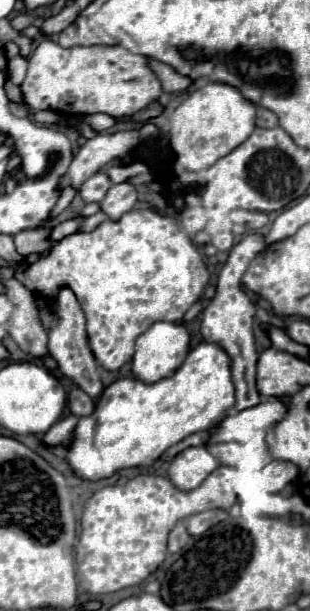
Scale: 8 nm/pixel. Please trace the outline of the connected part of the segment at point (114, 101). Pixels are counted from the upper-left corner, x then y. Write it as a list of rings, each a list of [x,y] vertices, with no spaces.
[[[114,36],[115,45],[93,45],[93,46],[77,46],[71,49],[63,49],[59,47],[55,41],[41,41],[35,51],[29,57],[29,69],[27,69],[27,77],[21,85],[21,91],[25,95],[25,103],[35,109],[51,109],[57,113],[65,113],[65,115],[87,115],[87,113],[107,113],[113,117],[131,117],[135,115],[139,109],[143,109],[145,105],[149,105],[151,101],[159,99],[161,91],[161,83],[155,77],[155,73],[149,69],[147,65],[147,57],[143,55],[133,55],[127,49],[123,49]]]

